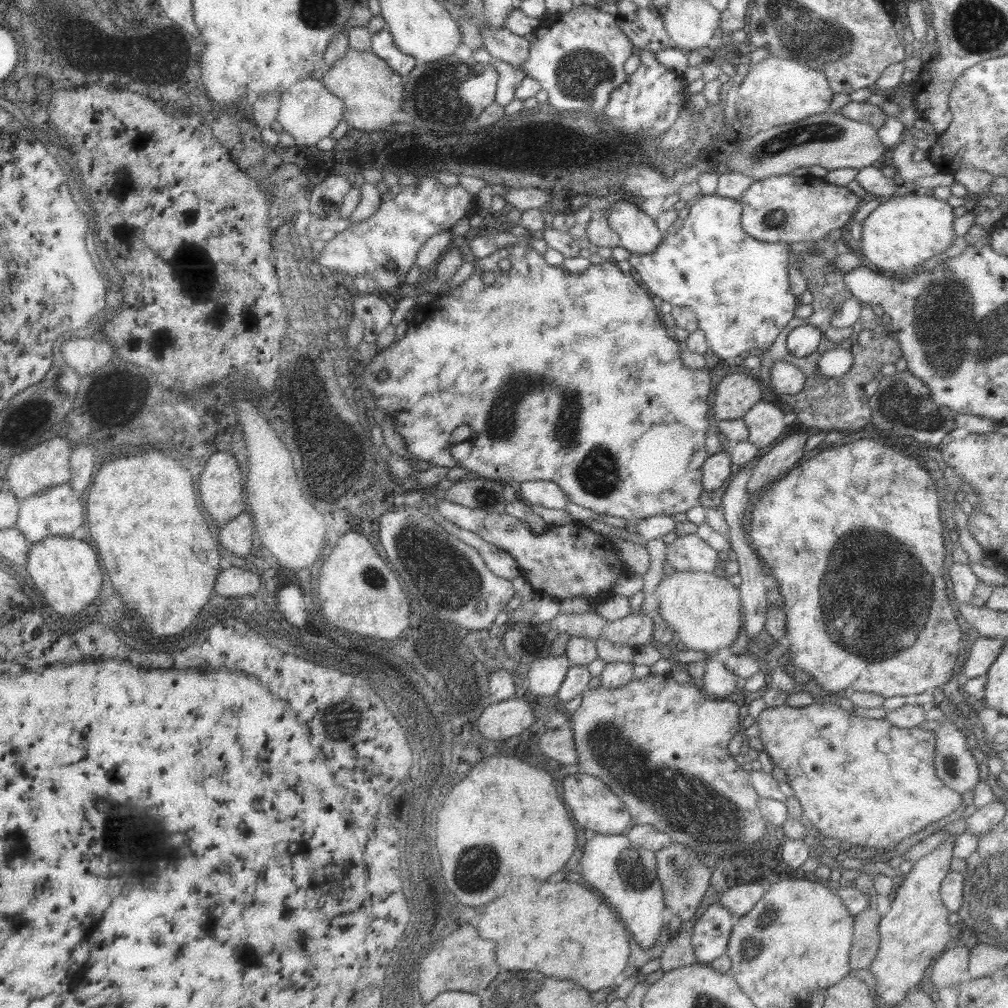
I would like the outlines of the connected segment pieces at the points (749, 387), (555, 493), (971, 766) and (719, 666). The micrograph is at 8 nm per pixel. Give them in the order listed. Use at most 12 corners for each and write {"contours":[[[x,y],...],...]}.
{"contours":[[[748,374],[726,375],[714,392],[715,419],[742,419],[762,401]],[[544,480],[521,482],[527,505],[554,510],[570,502],[560,486]],[[943,720],[934,735],[938,778],[958,794],[981,779],[964,734]],[[715,655],[706,658],[698,684],[709,697],[734,692],[738,676]]]}

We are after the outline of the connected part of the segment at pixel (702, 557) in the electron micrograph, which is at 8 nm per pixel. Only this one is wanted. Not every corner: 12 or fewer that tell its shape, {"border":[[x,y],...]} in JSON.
{"border":[[694,533],[666,547],[676,571],[712,573],[720,553]]}

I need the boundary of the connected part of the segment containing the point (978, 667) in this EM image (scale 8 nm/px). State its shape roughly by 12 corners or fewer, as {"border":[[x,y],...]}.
{"border":[[979,637],[963,666],[966,678],[985,675],[1005,637]]}

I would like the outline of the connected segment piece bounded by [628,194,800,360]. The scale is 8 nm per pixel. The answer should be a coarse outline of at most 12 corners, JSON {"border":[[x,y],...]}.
{"border":[[703,195],[652,254],[648,292],[694,311],[730,360],[768,348],[800,304],[788,243]]}

